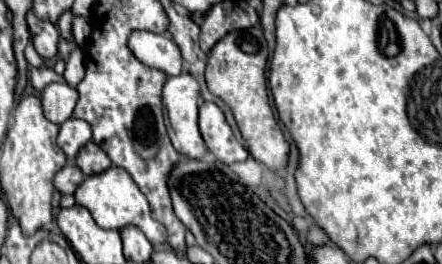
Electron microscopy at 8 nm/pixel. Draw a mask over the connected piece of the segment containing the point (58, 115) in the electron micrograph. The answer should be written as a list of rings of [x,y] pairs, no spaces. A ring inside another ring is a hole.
[[[50,83],[44,87],[40,101],[44,107],[46,119],[60,125],[66,119],[70,119],[74,105],[78,101],[78,93],[68,83]]]

